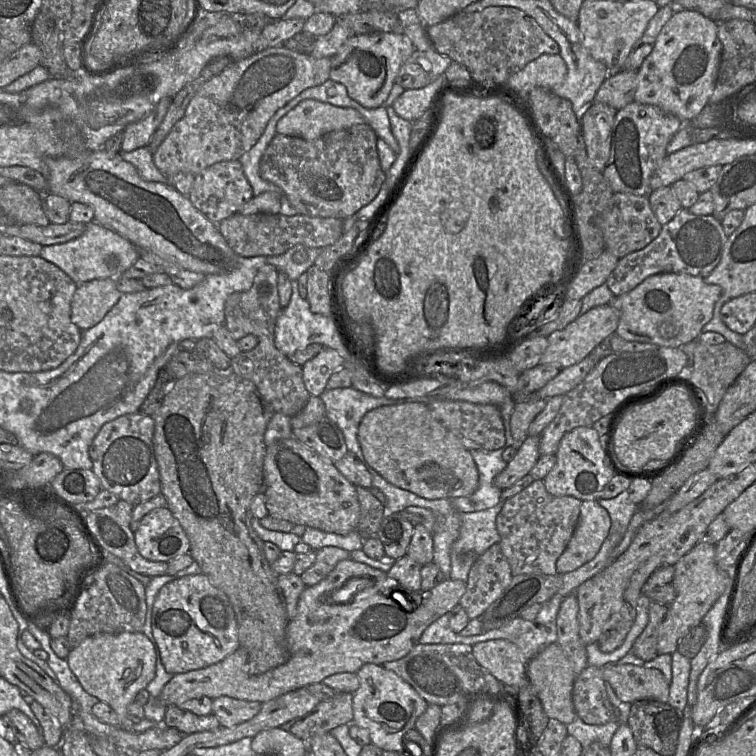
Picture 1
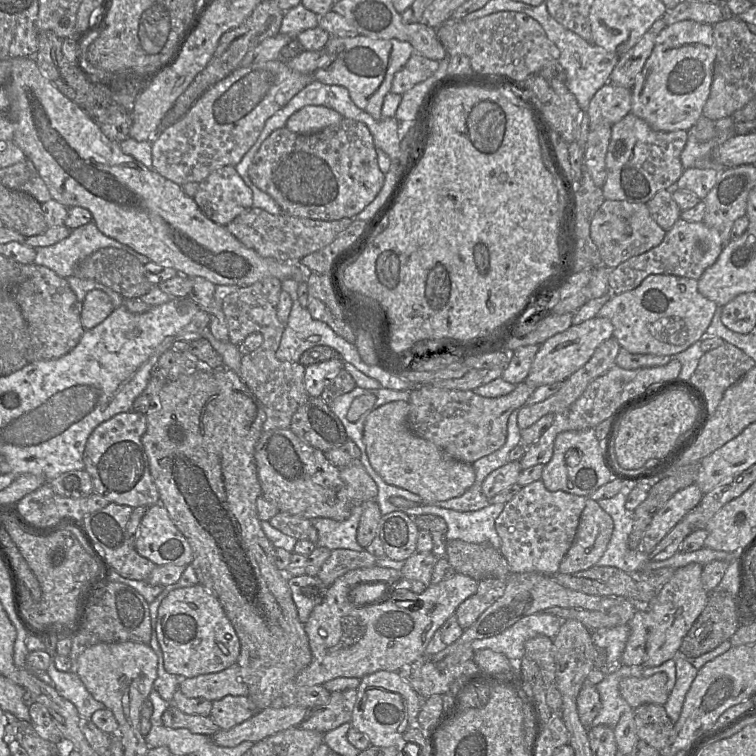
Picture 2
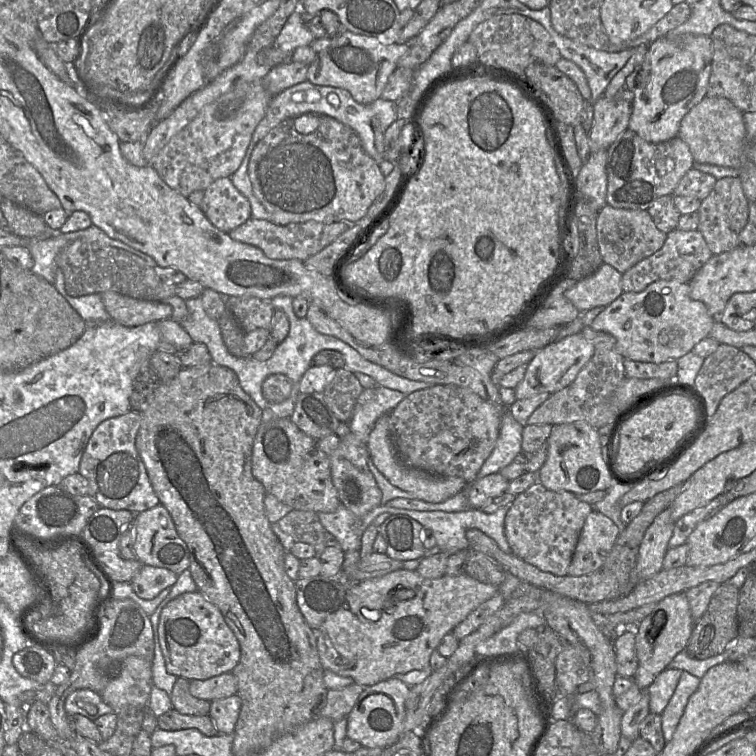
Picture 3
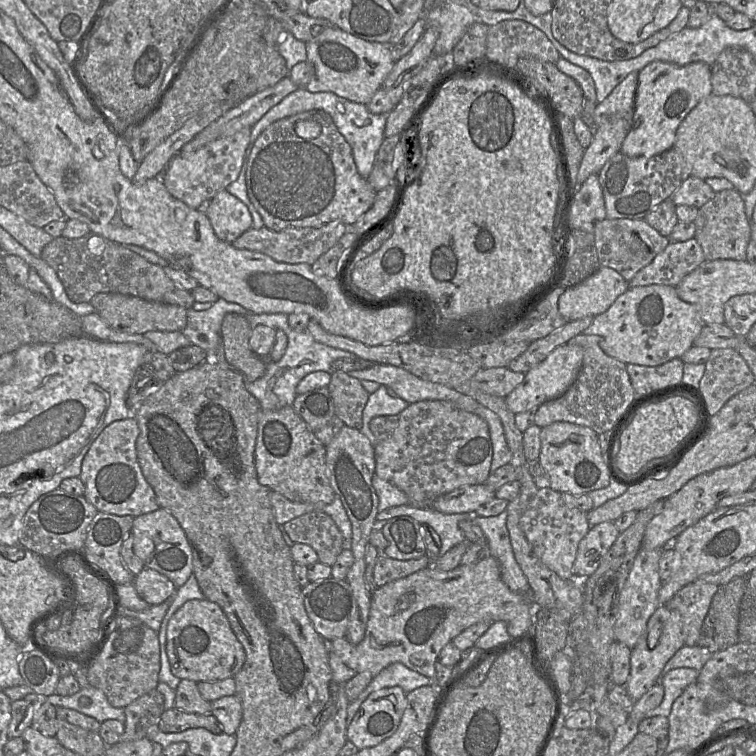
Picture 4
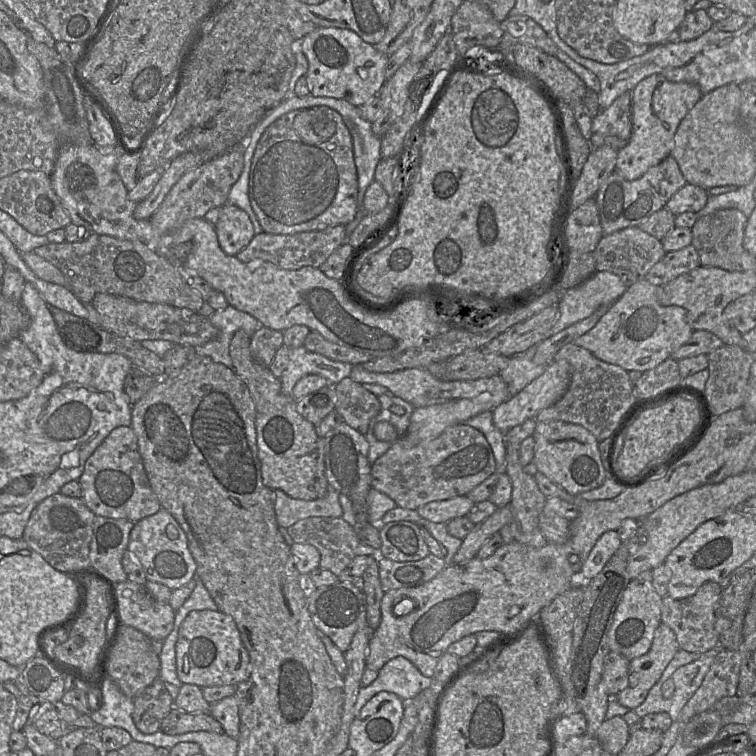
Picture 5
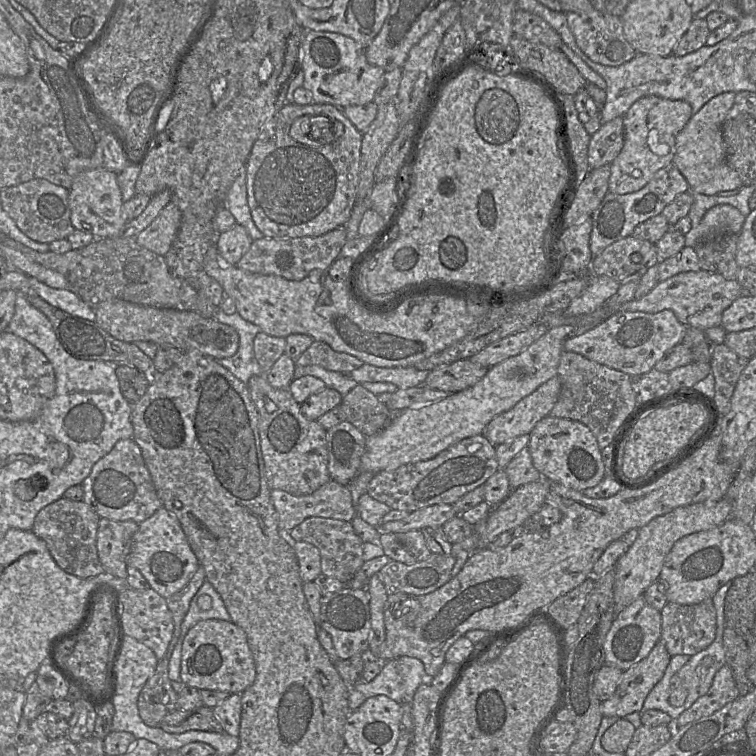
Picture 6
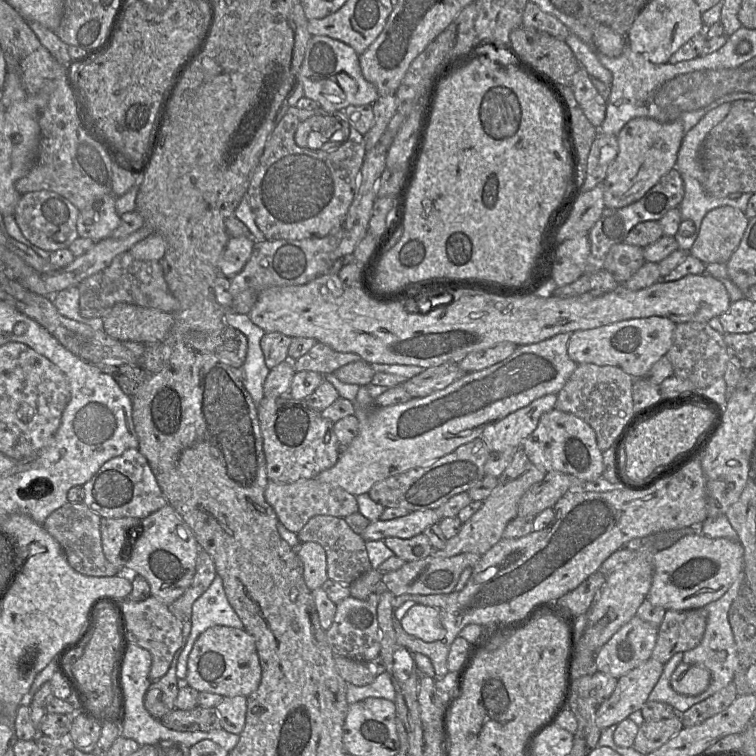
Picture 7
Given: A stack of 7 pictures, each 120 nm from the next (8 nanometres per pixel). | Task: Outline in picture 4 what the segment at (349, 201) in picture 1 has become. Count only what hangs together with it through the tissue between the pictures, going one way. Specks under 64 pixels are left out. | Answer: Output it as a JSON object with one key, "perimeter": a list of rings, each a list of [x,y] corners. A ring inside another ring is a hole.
{"perimeter":[[[305,111],[268,126],[252,148],[246,187],[265,227],[273,231],[319,227],[330,222],[353,225],[370,209],[377,193],[359,174],[351,146],[325,111]],[[302,121],[319,123],[320,135],[314,139],[297,136],[295,127]]]}

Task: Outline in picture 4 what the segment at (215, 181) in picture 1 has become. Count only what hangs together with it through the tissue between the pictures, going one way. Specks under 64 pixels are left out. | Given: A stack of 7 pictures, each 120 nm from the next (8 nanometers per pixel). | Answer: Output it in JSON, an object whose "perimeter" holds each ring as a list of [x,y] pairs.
{"perimeter":[[[227,189],[219,191],[208,202],[206,215],[216,236],[226,243],[232,244],[253,227],[247,206]]]}

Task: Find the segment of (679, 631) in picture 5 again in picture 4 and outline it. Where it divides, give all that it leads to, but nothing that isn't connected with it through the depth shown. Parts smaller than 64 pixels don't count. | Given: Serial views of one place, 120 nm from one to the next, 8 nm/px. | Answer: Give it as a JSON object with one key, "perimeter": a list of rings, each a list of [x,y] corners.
{"perimeter":[[[695,581],[683,587],[664,604],[680,613],[683,639],[686,646],[699,644],[704,619],[718,589],[717,584]]]}

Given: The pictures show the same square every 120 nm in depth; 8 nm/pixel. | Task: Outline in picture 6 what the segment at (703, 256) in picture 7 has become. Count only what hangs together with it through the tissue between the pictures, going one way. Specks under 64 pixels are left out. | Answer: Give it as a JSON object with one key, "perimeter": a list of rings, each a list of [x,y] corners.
{"perimeter":[[[728,204],[709,209],[698,227],[699,242],[715,239],[724,235],[739,234],[745,217]]]}

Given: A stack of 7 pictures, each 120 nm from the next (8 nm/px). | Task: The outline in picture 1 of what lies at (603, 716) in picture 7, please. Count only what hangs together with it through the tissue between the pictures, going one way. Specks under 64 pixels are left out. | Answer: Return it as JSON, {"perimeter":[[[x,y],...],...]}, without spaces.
{"perimeter":[[[698,542],[675,565],[672,580],[676,597],[671,604],[659,628],[658,654],[672,654],[677,650],[679,640],[690,629],[701,624],[702,619],[728,586],[729,573],[722,571],[716,564],[715,545]]]}

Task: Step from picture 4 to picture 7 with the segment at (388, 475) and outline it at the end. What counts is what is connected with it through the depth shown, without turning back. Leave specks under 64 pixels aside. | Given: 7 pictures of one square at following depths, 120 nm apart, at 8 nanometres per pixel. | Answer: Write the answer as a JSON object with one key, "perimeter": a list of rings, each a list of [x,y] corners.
{"perimeter":[[[478,437],[429,465],[413,468],[375,483],[367,494],[385,508],[406,509],[409,512],[437,509],[451,497],[467,492],[486,476],[484,465],[490,453],[483,439]]]}

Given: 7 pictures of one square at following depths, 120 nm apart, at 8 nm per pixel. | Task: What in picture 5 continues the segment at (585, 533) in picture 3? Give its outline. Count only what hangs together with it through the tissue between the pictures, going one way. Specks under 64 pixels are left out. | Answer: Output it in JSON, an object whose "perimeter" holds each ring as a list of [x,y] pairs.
{"perimeter":[[[617,530],[603,533],[595,543],[579,572],[580,582],[595,577],[614,555],[622,543]]]}

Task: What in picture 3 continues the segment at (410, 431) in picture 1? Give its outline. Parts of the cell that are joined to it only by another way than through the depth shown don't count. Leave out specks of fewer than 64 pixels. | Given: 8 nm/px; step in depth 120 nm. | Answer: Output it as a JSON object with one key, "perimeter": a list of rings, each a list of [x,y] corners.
{"perimeter":[[[384,413],[375,422],[367,441],[367,448],[371,461],[379,472],[395,487],[415,495],[430,503],[439,503],[461,492],[468,484],[460,477],[440,476],[404,464],[398,457],[391,440],[389,430],[390,413]]]}

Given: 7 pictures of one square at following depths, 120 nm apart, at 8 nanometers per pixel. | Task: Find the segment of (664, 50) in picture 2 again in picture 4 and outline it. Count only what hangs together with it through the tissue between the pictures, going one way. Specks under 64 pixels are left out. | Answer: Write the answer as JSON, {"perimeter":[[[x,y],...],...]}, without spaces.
{"perimeter":[[[654,61],[639,72],[632,127],[621,146],[630,158],[652,157],[674,147],[676,132],[690,111],[711,95],[711,67],[704,62],[684,66]]]}

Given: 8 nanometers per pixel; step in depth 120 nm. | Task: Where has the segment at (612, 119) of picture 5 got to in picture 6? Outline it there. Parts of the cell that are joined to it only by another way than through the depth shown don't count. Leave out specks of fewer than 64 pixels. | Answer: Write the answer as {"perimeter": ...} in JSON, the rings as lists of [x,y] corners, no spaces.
{"perimeter":[[[617,117],[603,124],[590,139],[588,147],[588,164],[590,169],[610,165],[621,152],[623,145],[623,117]]]}

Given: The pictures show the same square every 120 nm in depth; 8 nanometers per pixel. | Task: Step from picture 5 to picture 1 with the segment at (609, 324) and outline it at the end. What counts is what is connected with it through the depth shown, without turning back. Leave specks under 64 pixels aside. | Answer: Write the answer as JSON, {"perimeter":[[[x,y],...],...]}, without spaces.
{"perimeter":[[[657,273],[645,278],[629,292],[615,296],[608,304],[619,311],[616,333],[623,339],[679,348],[699,337],[702,327],[711,320],[715,303],[721,295],[722,288],[717,284],[706,283],[704,277],[688,273]]]}

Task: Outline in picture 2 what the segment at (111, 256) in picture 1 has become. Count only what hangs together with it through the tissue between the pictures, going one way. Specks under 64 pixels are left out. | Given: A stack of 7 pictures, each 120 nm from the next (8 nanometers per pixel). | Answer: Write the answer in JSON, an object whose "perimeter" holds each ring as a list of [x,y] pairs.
{"perimeter":[[[92,221],[73,229],[69,236],[51,246],[38,247],[34,263],[46,266],[63,278],[73,276],[78,262],[102,248],[117,248],[136,257],[143,265],[151,260],[133,248],[105,236]]]}

